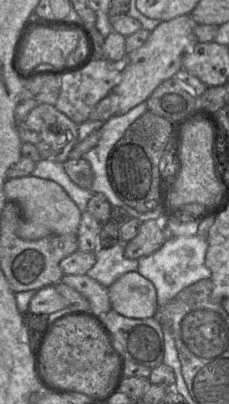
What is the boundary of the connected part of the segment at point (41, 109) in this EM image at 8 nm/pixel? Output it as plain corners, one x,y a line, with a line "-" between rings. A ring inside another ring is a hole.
38,104
30,111
23,124
37,132
41,140
51,147
52,158
49,160
64,164
70,151
79,143
79,125
55,105

